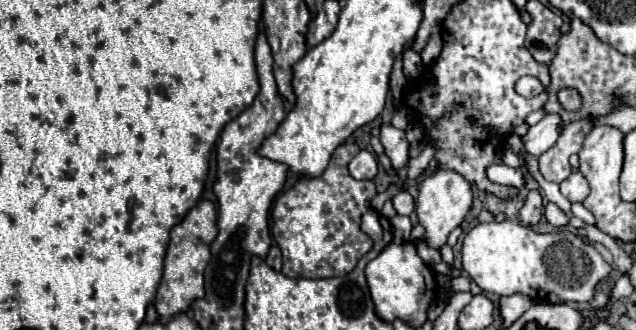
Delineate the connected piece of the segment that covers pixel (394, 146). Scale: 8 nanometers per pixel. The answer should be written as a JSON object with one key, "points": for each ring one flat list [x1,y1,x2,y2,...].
{"points":[[382,125,382,131,380,131,380,141,384,145,384,153,390,157,392,161,392,167,396,171,400,171,402,167,408,165,408,149,410,149,410,143,406,139,406,131,400,131,392,125]]}

